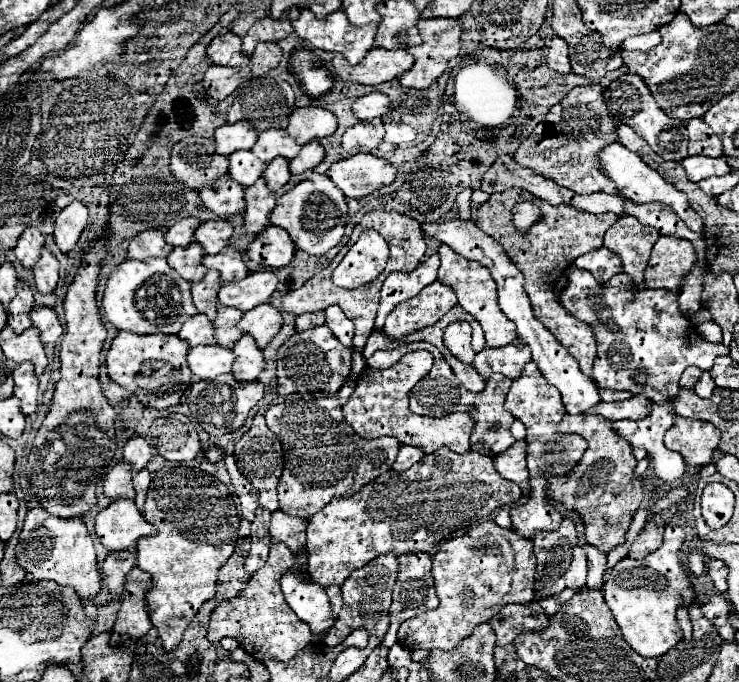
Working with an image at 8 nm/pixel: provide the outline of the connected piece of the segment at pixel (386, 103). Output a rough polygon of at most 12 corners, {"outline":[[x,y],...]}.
{"outline":[[368,93],[352,101],[352,115],[372,121],[390,111],[390,97]]}

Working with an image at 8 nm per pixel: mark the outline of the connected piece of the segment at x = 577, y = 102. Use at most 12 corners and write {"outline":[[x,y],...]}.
{"outline":[[600,85],[568,91],[514,161],[616,193],[598,151],[616,141]]}

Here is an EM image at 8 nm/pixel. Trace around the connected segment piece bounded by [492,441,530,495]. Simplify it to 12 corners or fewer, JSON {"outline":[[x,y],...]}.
{"outline":[[526,441],[492,457],[496,471],[528,495]]}

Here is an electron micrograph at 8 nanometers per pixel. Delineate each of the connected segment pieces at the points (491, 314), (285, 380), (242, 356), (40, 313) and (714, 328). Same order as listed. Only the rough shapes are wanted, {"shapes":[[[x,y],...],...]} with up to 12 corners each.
{"shapes":[[[440,245],[438,281],[482,325],[488,347],[516,339],[496,283],[478,261]],[[326,327],[292,335],[278,351],[278,395],[334,395],[350,349]],[[252,337],[234,345],[232,375],[236,381],[256,381],[264,369],[262,351]],[[34,305],[30,311],[42,343],[56,343],[62,325],[54,309]],[[714,321],[698,325],[700,333],[710,343],[722,343],[722,331]]]}

